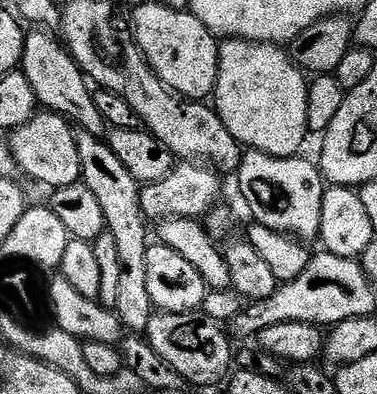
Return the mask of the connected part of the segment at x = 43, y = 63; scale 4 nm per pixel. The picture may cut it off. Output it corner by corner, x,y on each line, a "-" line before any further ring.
32,28
24,35
24,60
22,72
30,80
37,103
45,111
63,114
79,129
100,136
105,133
106,123
95,103
93,87
78,63
68,53
65,43
55,33
44,28

